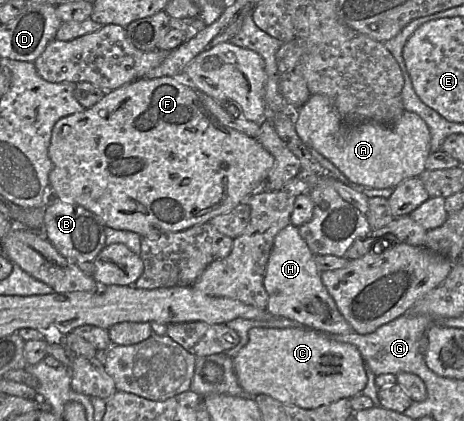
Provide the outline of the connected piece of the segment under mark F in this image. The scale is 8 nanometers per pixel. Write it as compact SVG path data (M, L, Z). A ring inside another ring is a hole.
M162 76L140 78L117 89L106 91L94 106L60 118L54 125L49 146L53 168L49 174L50 197L83 206L96 214L108 227L129 230L142 237L158 236L186 230L194 225L208 222L213 217L227 213L259 190L275 165L275 158L256 138L225 126L204 106L198 94L179 77Z

